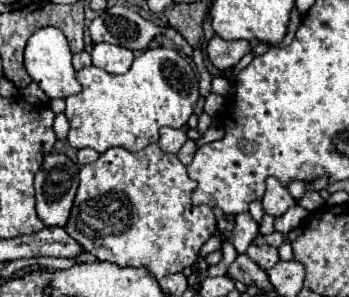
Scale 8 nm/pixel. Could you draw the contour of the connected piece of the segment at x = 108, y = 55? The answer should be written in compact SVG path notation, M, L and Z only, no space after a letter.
M105 42L95 44L91 56L93 56L93 66L103 68L113 74L127 72L133 64L133 58L135 58L131 50L115 46L115 44L105 44Z

